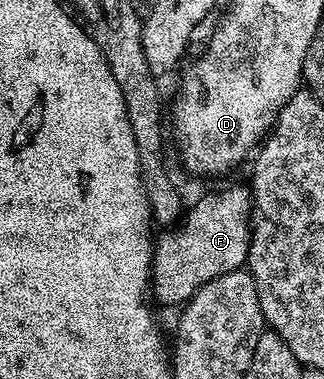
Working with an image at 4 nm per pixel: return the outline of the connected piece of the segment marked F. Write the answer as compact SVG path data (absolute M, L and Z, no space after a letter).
M246 184L231 185L228 189L219 189L216 193L207 193L195 206L188 208L181 218L178 227L168 228L163 234L154 238L155 254L151 260L149 289L154 300L163 305L182 307L190 301L202 285L215 277L225 275L229 271L244 268L249 255L251 242L251 190Z

